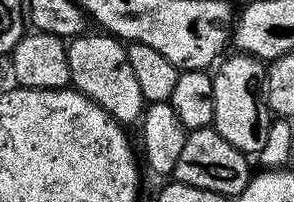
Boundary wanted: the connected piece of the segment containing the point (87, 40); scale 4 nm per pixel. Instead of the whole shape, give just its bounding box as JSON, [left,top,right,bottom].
[67,32,147,124]

